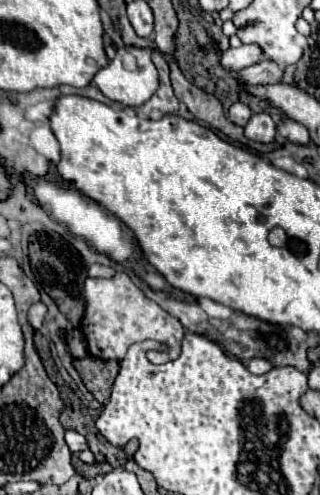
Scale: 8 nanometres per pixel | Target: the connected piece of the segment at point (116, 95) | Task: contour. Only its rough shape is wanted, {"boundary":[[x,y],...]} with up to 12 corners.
{"boundary":[[118,46],[94,76],[104,96],[140,106],[158,90],[152,50]]}

